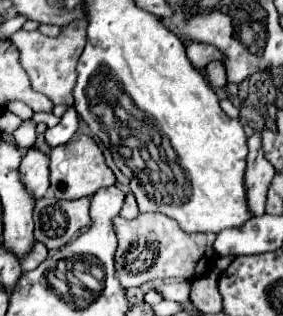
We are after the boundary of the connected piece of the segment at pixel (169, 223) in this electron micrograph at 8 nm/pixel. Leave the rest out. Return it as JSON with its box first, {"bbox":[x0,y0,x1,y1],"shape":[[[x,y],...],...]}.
{"bbox":[113,214,215,288],"shape":[[[139,214],[133,220],[125,220],[121,216],[113,218],[113,228],[119,238],[117,248],[117,278],[125,288],[141,286],[149,280],[165,280],[165,278],[181,278],[181,280],[197,280],[215,260],[215,234],[185,234],[179,224],[165,214]]]}

